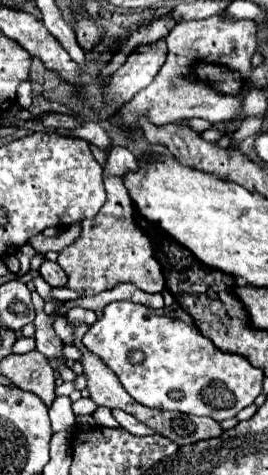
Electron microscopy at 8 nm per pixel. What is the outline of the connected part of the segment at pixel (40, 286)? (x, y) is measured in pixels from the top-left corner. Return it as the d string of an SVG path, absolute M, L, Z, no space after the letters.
M36 277L33 279L36 290L39 295L43 298L45 302L56 301L56 299L51 294L51 287L43 280L42 277Z

